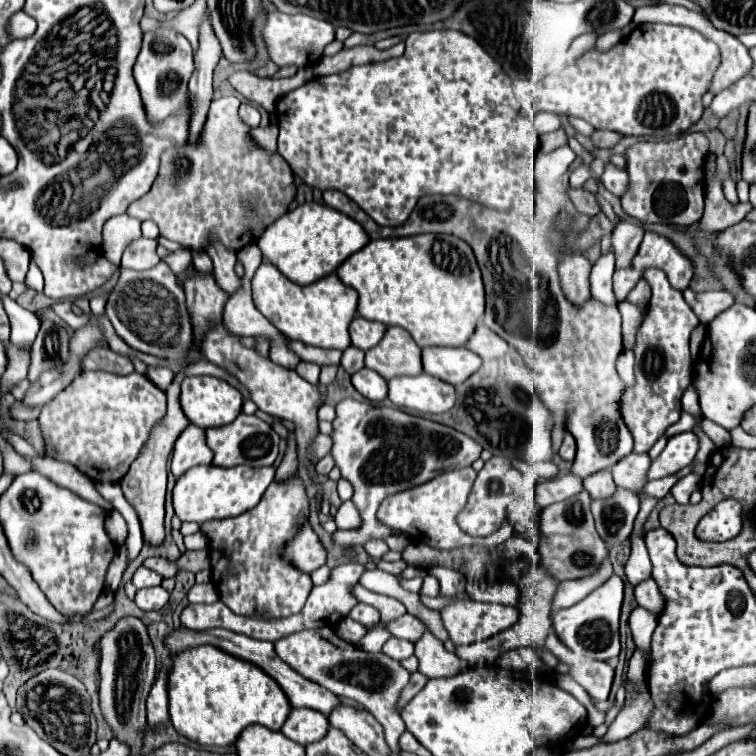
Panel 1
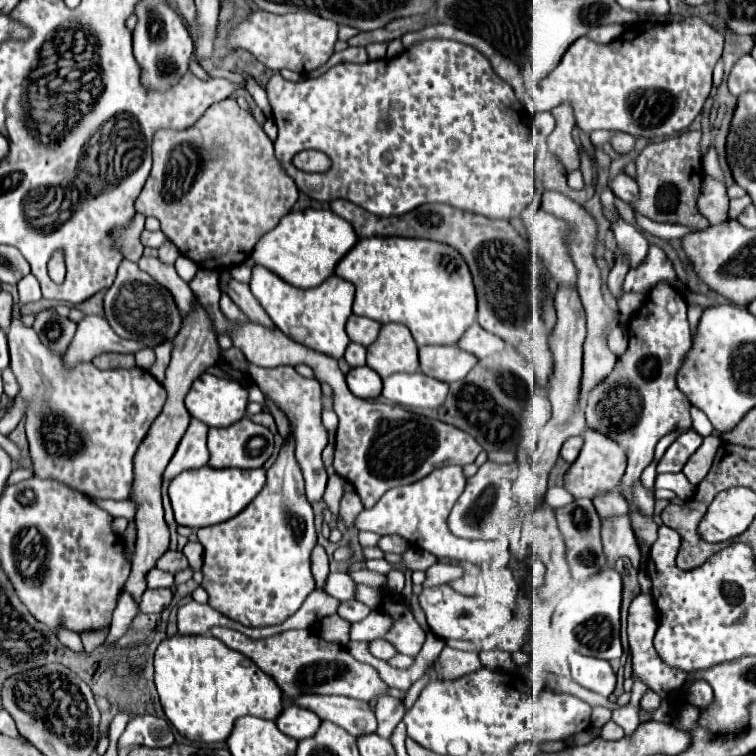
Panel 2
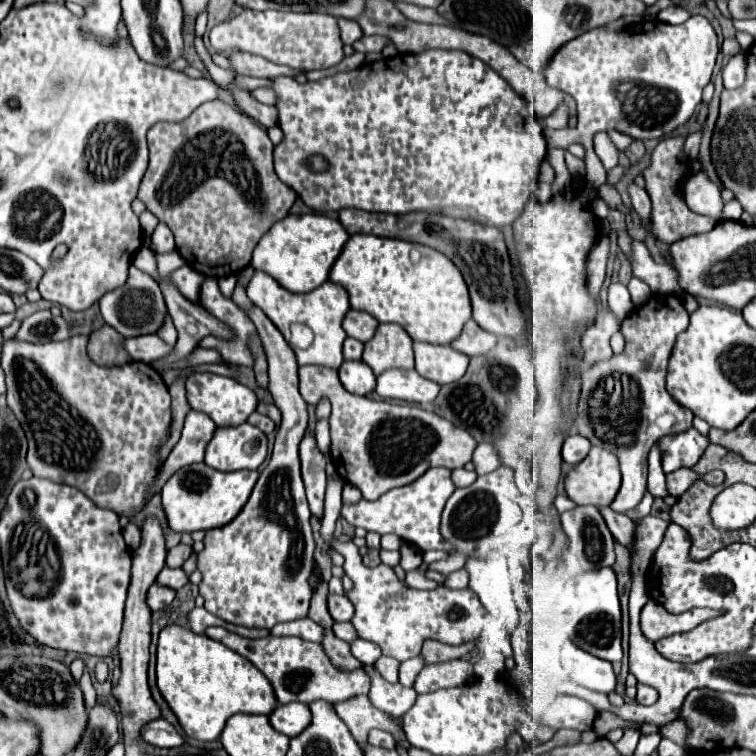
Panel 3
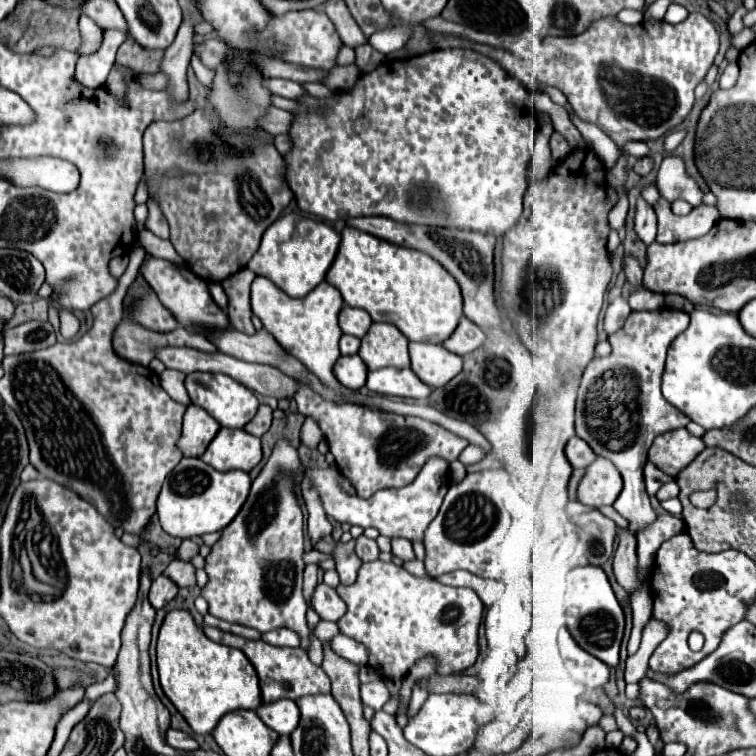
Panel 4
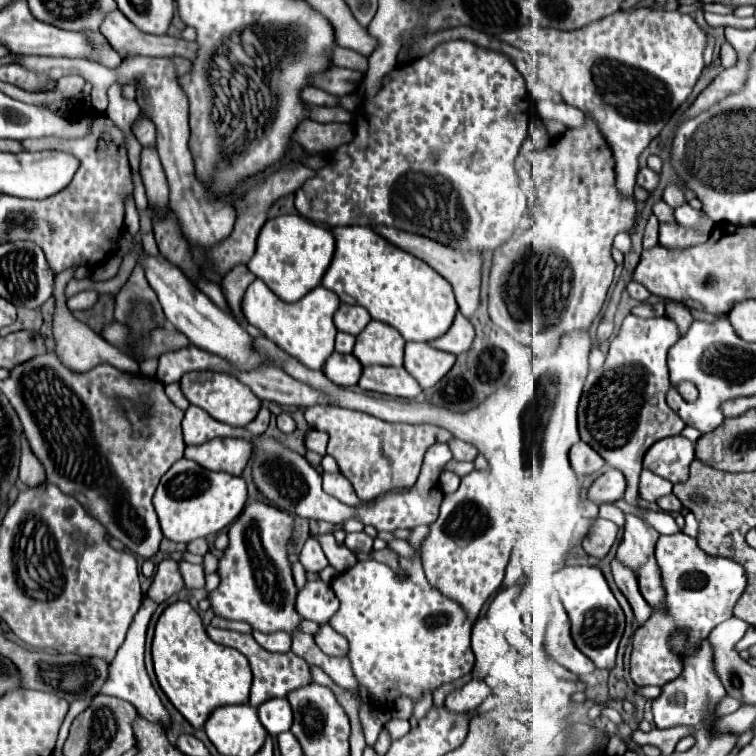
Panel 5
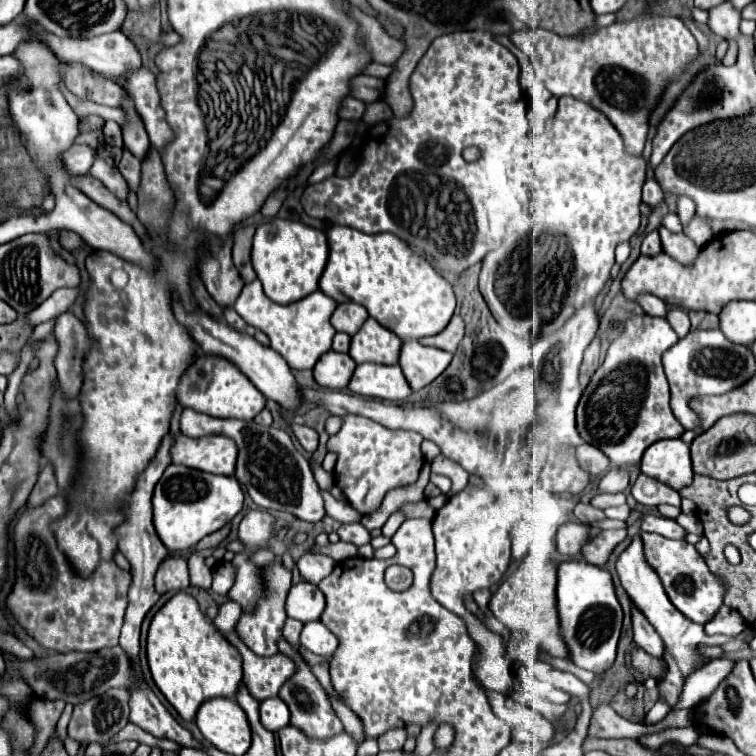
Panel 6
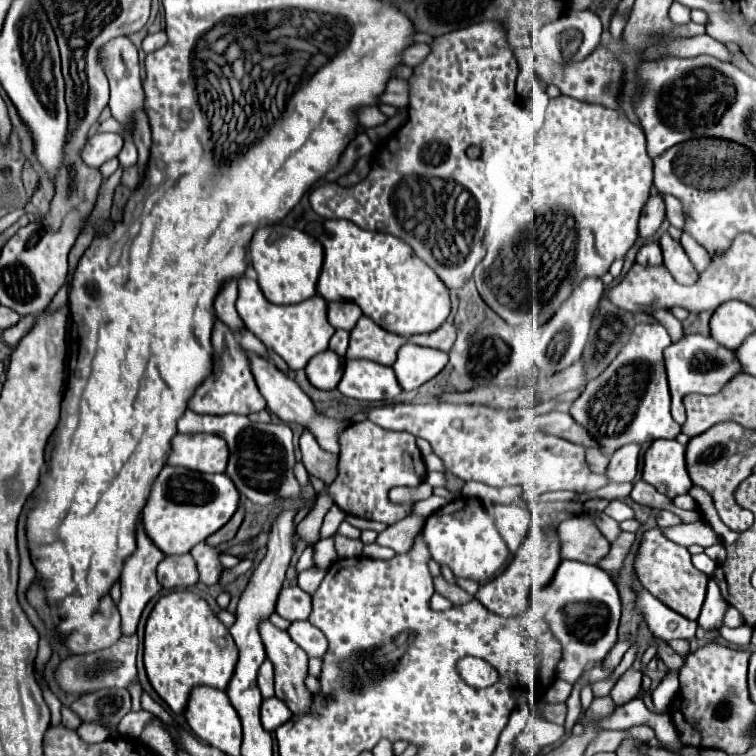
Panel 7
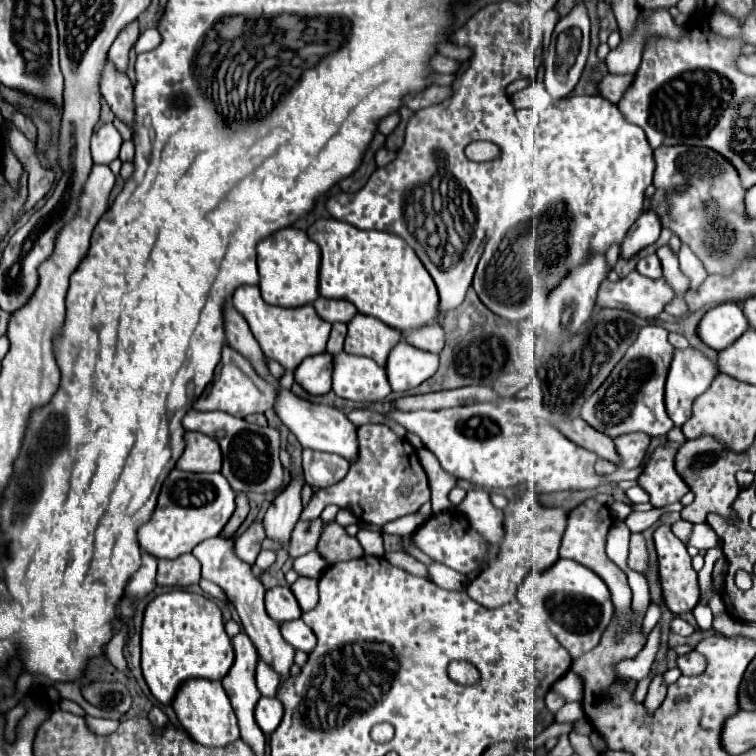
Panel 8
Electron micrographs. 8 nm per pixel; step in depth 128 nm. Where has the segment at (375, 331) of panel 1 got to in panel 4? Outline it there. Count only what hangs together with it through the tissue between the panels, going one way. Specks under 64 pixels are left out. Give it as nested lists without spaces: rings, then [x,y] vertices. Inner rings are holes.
[[[344,306],[340,310],[338,322],[340,322],[340,328],[342,328],[344,334],[352,334],[356,338],[362,338],[368,332],[368,328],[370,328],[372,318],[370,318],[370,314],[366,310]]]

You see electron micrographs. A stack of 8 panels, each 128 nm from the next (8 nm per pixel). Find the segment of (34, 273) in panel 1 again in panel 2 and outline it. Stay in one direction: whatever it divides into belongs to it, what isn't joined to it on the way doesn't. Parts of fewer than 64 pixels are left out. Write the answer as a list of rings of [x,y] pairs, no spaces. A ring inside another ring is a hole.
[[[32,274],[24,276],[20,282],[18,282],[18,292],[20,292],[20,306],[28,304],[28,302],[36,302],[42,298],[42,292],[38,280],[34,280]]]

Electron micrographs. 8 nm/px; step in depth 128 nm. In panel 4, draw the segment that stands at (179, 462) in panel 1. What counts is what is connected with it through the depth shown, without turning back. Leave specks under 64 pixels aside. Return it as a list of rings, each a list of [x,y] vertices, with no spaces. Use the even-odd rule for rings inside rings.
[[[190,404],[184,414],[184,430],[178,442],[184,456],[198,458],[220,430],[220,424],[200,406]]]

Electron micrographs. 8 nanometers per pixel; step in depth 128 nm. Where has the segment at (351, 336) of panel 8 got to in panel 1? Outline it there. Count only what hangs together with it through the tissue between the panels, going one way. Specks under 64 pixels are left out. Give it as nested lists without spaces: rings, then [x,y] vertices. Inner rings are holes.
[[[390,326],[384,338],[366,352],[366,368],[376,370],[384,380],[402,374],[422,374],[420,346],[412,340],[408,330]]]

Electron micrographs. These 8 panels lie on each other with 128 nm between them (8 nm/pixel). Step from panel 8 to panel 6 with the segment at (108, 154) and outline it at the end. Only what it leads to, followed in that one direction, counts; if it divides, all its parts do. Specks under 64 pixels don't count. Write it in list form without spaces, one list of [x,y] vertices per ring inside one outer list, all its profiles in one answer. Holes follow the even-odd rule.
[[[106,122],[104,124],[104,130],[106,130],[106,144],[108,146],[122,148],[122,132],[120,132],[120,126],[116,122]],[[74,144],[68,152],[64,152],[64,162],[72,176],[88,174],[94,164],[94,150],[86,144]]]

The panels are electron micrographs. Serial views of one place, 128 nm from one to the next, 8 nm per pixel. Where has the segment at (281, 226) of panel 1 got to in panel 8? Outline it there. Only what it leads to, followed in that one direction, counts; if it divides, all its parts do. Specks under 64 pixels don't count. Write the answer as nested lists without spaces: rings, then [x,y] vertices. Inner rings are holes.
[[[284,228],[264,238],[258,246],[258,272],[260,272],[260,290],[262,298],[274,306],[296,308],[312,304],[319,297],[320,248],[308,238],[304,230]]]

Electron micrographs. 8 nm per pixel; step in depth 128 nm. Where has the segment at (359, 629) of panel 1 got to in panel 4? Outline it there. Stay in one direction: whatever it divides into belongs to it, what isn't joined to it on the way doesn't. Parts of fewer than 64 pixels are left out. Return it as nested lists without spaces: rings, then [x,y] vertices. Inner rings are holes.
[[[280,440],[268,464],[252,482],[248,504],[244,504],[240,516],[236,516],[236,520],[232,520],[232,524],[224,528],[222,538],[212,546],[204,568],[210,580],[202,588],[202,596],[210,604],[208,612],[212,616],[256,628],[258,632],[264,632],[262,640],[272,646],[300,644],[308,652],[308,604],[302,596],[304,518],[300,510],[300,498],[294,492],[294,476],[298,472],[300,458],[296,448],[292,448],[288,440]],[[288,628],[292,628],[294,632]],[[296,632],[300,632],[300,638]]]

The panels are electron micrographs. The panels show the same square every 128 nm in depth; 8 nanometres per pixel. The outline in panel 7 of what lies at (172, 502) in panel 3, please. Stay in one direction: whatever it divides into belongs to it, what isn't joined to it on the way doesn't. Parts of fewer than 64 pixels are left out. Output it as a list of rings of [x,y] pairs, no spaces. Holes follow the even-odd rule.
[[[164,466],[142,510],[142,526],[146,536],[166,556],[186,554],[232,518],[238,508],[238,498],[240,494],[226,474],[200,474],[186,468]]]

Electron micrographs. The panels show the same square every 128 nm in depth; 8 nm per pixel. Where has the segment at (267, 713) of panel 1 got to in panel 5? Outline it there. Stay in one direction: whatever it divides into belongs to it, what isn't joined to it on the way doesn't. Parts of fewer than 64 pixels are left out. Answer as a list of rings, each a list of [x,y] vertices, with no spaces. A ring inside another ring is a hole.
[[[186,600],[170,604],[158,618],[152,660],[162,692],[194,728],[202,728],[210,712],[218,706],[248,702],[252,672],[246,656],[210,640],[198,612]]]

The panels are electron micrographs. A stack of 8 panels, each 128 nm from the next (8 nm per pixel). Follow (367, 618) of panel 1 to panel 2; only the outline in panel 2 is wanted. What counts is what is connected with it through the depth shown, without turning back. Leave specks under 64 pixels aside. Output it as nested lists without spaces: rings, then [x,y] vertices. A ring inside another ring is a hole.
[[[356,600],[340,602],[340,608],[338,608],[338,616],[342,616],[342,618],[348,620],[348,622],[364,620],[368,614],[370,614],[370,608],[364,606],[362,602],[356,602]]]

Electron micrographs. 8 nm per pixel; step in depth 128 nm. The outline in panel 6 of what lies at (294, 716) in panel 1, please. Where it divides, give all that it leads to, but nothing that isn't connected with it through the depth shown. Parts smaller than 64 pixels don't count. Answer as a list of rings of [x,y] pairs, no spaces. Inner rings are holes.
[[[268,698],[260,702],[260,720],[262,726],[270,732],[278,732],[280,728],[290,724],[290,710],[280,698]]]

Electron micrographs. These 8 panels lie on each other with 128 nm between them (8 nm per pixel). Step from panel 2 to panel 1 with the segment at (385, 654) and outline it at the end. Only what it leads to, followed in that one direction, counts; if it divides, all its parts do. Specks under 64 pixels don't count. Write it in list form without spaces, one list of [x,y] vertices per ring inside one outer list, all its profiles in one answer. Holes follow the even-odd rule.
[[[390,638],[384,646],[382,652],[394,660],[404,660],[414,654],[414,644],[410,640],[400,640],[400,638]]]

